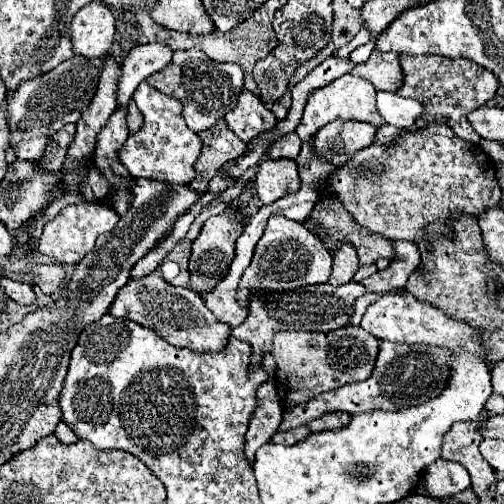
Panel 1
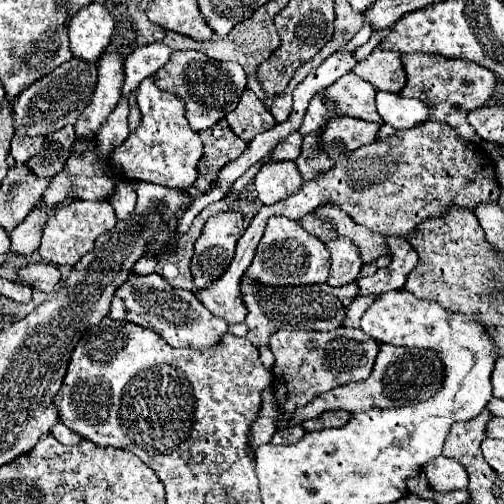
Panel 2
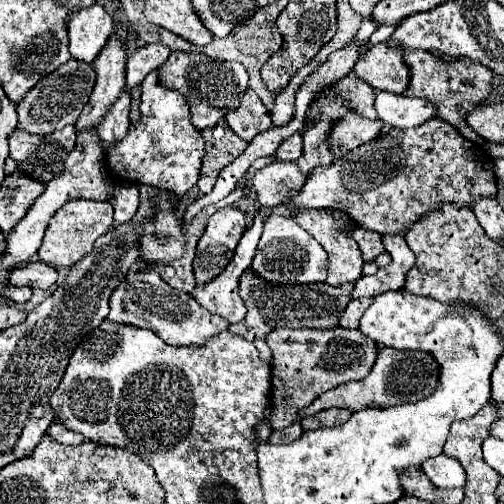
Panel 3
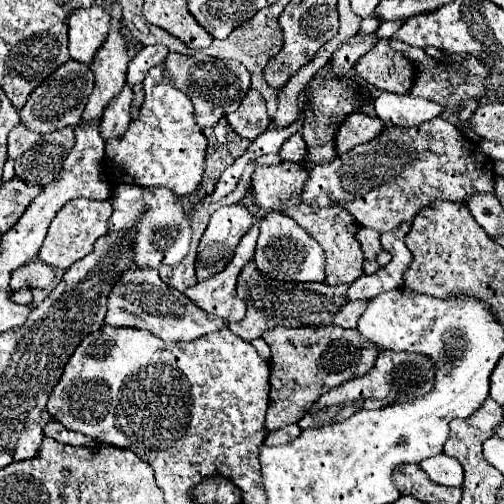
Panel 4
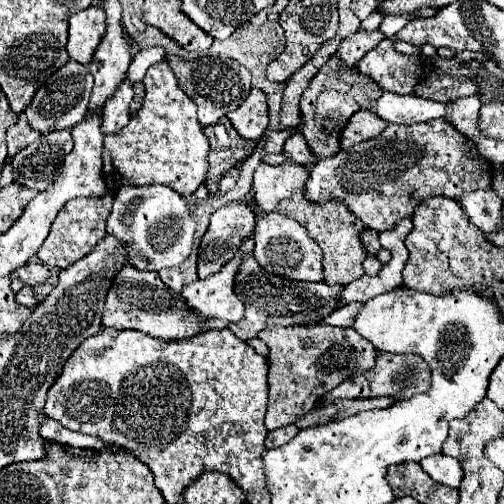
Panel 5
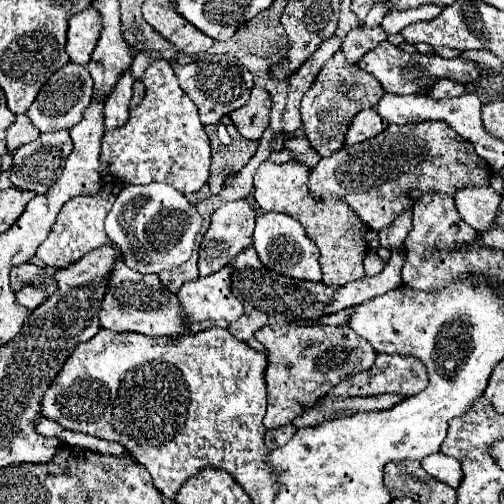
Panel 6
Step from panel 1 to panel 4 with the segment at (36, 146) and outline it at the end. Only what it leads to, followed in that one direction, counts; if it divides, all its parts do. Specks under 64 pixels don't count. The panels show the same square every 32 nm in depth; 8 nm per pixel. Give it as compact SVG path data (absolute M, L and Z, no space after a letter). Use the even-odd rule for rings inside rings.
M20 122L16 128L12 128L12 132L8 132L8 158L18 158L22 156L32 144L36 144L40 140L40 134L30 132L28 128L24 128L24 124Z

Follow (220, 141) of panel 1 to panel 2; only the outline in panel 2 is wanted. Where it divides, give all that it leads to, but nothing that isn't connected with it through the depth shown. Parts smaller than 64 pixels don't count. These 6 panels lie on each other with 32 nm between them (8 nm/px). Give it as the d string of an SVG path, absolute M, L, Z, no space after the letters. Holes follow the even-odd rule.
M224 118L218 120L214 128L200 132L200 138L204 140L204 156L198 162L198 180L194 182L194 188L206 194L212 188L220 168L236 160L248 144L230 130Z

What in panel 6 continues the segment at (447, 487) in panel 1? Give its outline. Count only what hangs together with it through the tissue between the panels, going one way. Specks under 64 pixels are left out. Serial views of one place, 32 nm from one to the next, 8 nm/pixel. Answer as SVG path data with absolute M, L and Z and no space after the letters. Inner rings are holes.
M434 452L432 456L426 456L424 460L420 460L420 464L436 480L440 478L444 484L458 488L458 460L456 458L444 456L442 452Z

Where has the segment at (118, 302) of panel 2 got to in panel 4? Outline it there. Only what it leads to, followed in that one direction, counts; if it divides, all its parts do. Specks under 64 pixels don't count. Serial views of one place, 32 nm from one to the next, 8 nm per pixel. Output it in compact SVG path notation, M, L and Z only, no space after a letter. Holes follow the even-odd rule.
M126 268L120 280L114 284L108 294L108 312L104 316L104 324L116 328L138 328L148 330L164 342L192 342L210 332L218 332L226 326L218 316L210 316L194 306L182 292L164 284L158 276L158 270L140 270Z

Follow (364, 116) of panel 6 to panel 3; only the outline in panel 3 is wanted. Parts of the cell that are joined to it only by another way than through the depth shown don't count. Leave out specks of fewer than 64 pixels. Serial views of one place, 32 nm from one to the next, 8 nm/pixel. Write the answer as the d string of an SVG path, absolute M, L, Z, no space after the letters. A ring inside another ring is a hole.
M354 112L346 114L332 128L330 138L328 138L334 160L338 160L340 156L346 156L346 152L354 150L360 144L372 142L380 134L382 126L384 126L382 120L368 120L364 116L356 116Z

